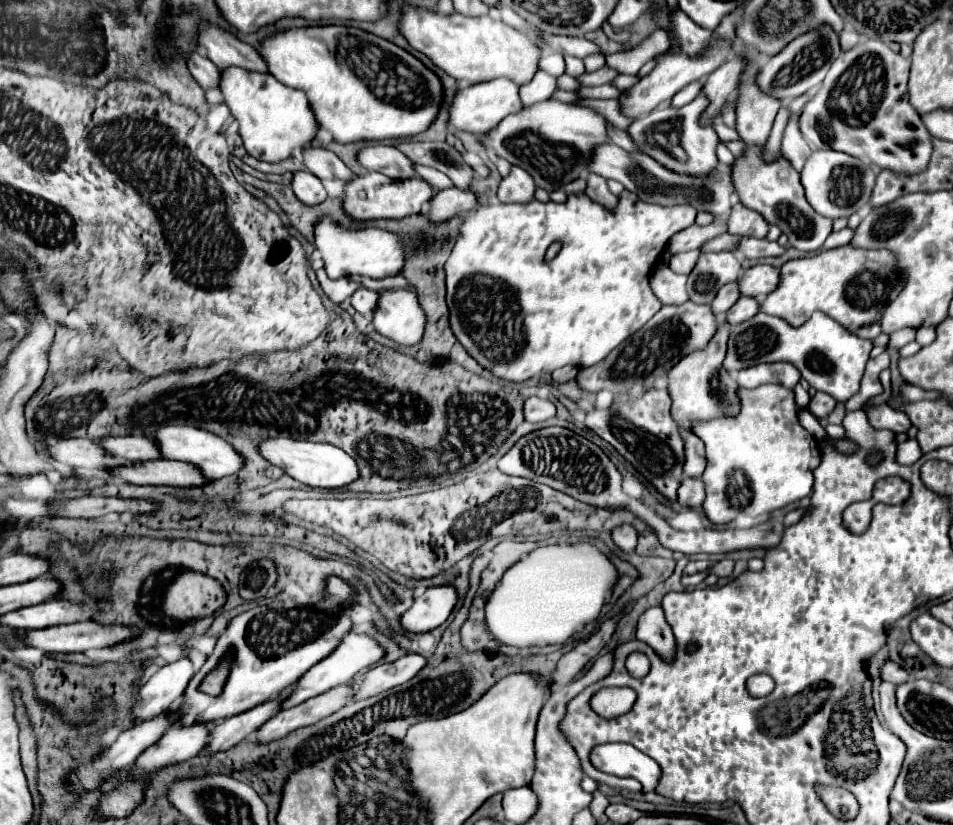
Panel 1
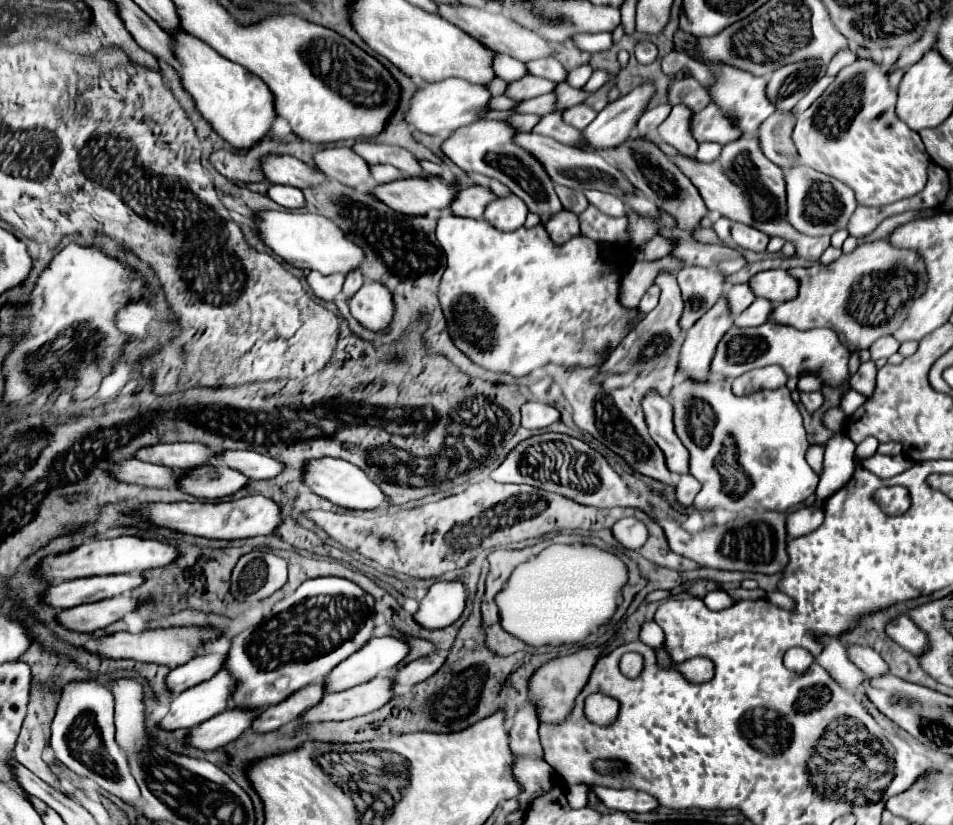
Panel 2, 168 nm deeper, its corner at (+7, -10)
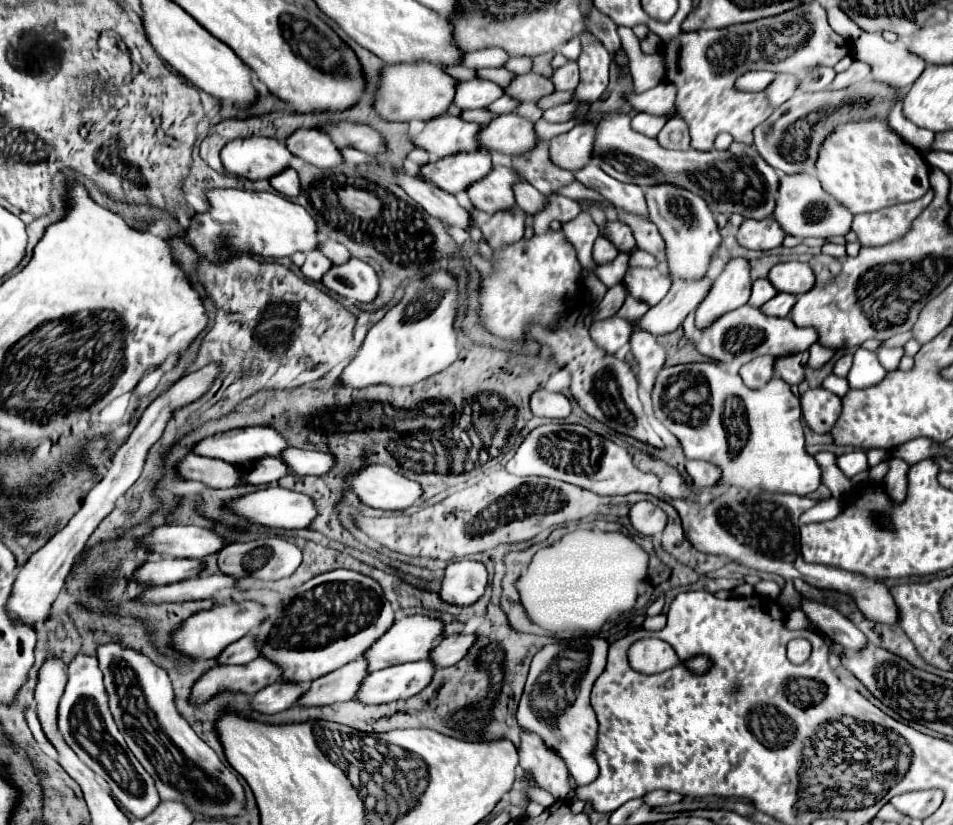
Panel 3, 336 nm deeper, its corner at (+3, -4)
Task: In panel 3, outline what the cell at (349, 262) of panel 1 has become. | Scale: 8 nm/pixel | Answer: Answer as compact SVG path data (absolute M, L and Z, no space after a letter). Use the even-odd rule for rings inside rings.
M219 189L207 193L211 209L193 217L187 229L187 243L211 261L223 261L237 253L253 253L263 257L291 257L293 253L317 251L321 239L317 235L317 221L301 205L287 201L277 193L257 193L241 189Z

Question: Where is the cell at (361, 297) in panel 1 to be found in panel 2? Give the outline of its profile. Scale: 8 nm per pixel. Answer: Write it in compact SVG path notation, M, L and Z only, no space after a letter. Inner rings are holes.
M349 271L349 275L345 277L345 285L343 285L343 297L349 299L361 285L363 285L361 271Z

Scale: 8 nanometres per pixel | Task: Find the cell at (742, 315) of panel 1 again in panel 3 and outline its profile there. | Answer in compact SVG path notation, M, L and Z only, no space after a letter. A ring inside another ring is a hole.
M777 293L771 301L761 305L761 311L771 317L787 317L789 309L795 305L795 301L797 301L797 297L793 297L789 293Z

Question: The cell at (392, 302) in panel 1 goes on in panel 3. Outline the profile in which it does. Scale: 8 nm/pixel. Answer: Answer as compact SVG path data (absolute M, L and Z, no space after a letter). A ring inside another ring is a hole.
M355 257L341 267L333 265L333 269L323 277L323 283L341 297L353 299L357 303L371 303L379 295L377 273L373 267Z

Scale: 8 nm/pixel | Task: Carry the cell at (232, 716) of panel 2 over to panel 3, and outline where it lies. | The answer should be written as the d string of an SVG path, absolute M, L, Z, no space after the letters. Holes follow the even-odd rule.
M277 681L273 685L263 687L259 693L255 693L255 697L251 699L251 709L261 715L281 713L293 707L301 697L301 693L303 693L301 685L289 685L289 683Z

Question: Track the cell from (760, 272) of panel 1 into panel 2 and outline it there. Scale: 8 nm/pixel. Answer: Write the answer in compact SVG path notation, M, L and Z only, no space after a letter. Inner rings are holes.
M785 269L761 271L749 281L749 285L757 297L765 297L773 303L785 303L797 297L797 279Z

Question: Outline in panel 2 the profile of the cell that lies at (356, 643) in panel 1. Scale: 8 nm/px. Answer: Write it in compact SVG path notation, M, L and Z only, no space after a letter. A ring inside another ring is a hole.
M375 637L365 647L361 647L359 651L355 651L349 659L345 659L343 663L339 663L327 675L327 691L345 691L349 687L361 685L361 683L377 677L379 673L395 667L397 663L401 663L409 655L409 651L411 651L411 647L409 647L409 643L403 637Z

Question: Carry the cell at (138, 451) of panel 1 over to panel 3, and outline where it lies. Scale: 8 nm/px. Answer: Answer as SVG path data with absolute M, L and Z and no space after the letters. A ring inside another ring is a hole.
M249 427L249 429L233 429L225 433L217 433L193 445L193 453L201 457L221 459L225 463L243 465L265 455L279 455L287 447L285 437L281 437L275 429L265 427Z

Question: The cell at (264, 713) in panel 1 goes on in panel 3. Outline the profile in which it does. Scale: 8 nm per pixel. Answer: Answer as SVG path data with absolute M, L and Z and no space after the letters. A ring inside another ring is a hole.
M355 659L341 669L335 669L319 679L315 679L309 689L299 697L297 705L303 707L321 707L321 705L333 705L335 701L351 701L357 685L361 685L361 679L365 677L365 661Z

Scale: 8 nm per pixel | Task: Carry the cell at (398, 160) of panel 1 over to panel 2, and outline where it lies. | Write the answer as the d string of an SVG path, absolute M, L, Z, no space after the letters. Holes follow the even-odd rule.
M329 147L317 151L313 155L313 163L327 177L351 187L369 179L369 165L359 155L353 155L349 147Z

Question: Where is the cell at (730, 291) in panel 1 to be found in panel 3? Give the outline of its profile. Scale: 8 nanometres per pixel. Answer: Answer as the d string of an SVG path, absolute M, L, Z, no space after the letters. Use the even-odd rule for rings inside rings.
M757 279L753 281L751 287L751 297L749 297L749 305L751 307L761 307L765 301L769 301L773 295L777 295L775 287L769 283L769 279Z

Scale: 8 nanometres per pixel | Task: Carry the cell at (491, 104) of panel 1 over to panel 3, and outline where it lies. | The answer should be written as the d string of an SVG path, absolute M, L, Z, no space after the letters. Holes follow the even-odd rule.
M385 65L383 83L377 93L375 109L387 121L433 121L449 111L455 99L459 79L451 77L437 65Z

